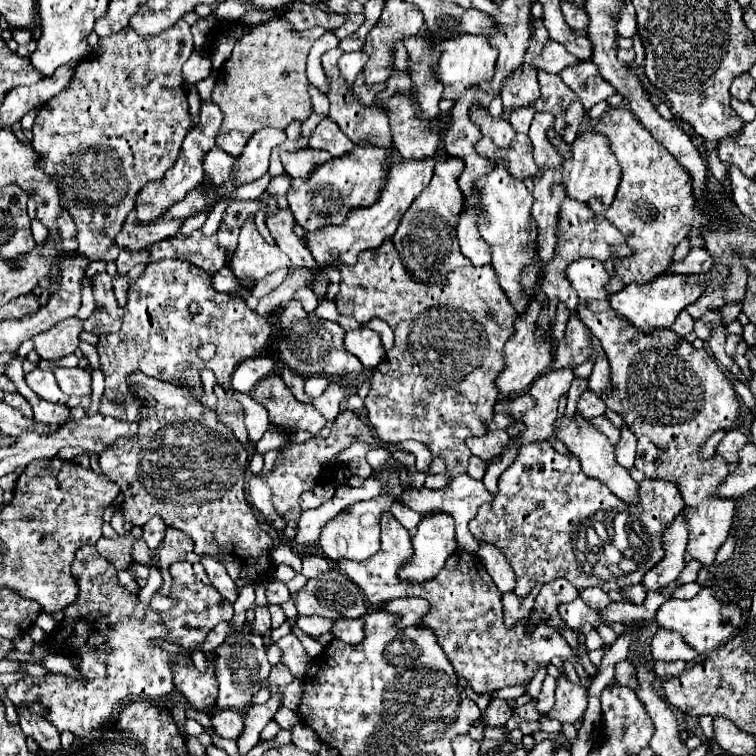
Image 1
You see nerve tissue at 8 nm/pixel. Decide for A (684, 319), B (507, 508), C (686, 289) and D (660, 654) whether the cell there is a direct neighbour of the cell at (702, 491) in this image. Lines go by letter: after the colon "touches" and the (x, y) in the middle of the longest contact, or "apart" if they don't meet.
A: touches (676, 332)
B: touches (678, 487)
C: touches (631, 322)
D: apart

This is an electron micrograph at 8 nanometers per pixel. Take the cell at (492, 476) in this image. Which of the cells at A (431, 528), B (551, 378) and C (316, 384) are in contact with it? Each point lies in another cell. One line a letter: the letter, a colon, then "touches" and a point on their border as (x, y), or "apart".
A: apart
B: touches (510, 447)
C: apart

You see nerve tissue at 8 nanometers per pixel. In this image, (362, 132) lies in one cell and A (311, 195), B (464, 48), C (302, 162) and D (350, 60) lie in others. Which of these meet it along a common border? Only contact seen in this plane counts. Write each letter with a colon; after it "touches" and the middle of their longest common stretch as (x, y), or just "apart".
A: touches (377, 146)
B: apart
C: apart
D: touches (340, 72)

